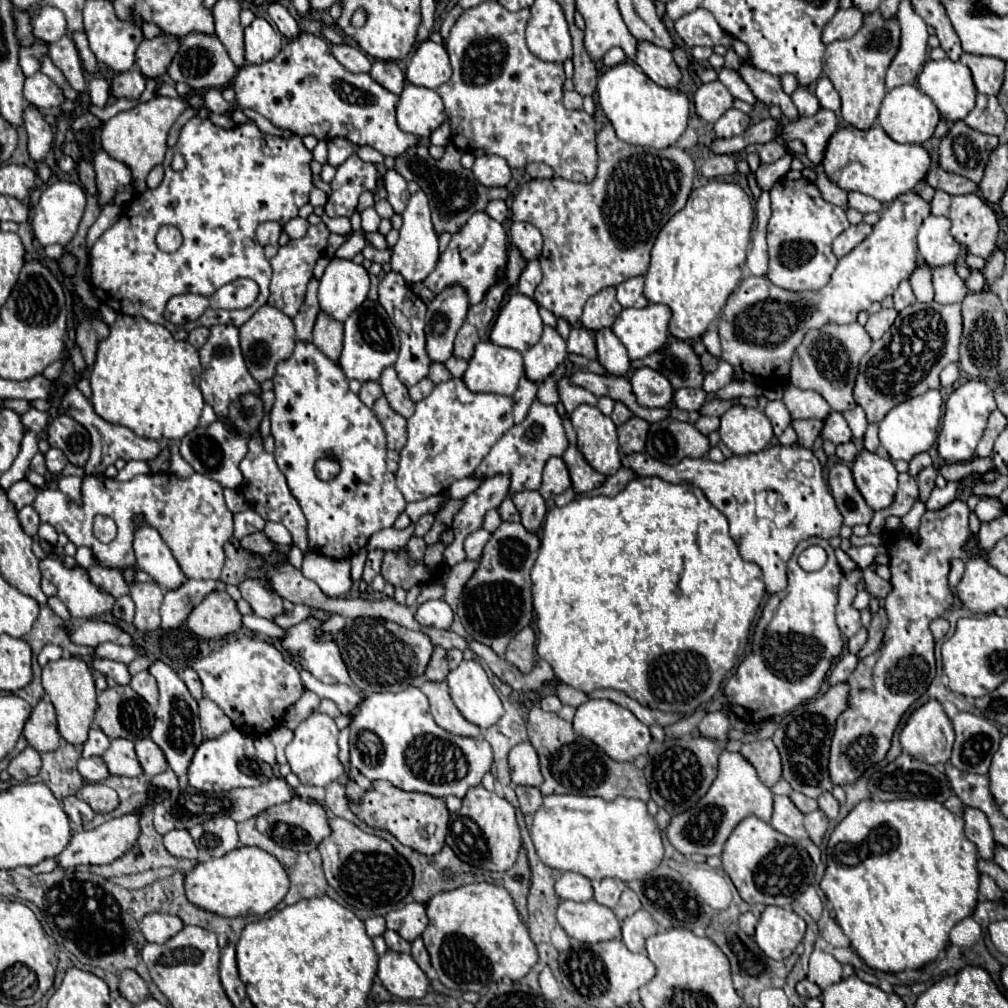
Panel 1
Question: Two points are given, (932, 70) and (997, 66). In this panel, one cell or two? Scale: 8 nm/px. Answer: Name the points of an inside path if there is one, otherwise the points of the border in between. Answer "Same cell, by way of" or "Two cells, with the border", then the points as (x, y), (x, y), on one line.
Two cells, with the border (960, 61), (961, 63), (967, 65), (967, 67), (971, 70), (972, 80), (975, 84), (978, 93)

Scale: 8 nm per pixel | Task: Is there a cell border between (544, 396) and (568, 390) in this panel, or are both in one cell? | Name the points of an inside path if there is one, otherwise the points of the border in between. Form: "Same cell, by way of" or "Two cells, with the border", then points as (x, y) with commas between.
Two cells, with the border (560, 402), (559, 392), (557, 391), (556, 384), (557, 381), (564, 374), (568, 373)

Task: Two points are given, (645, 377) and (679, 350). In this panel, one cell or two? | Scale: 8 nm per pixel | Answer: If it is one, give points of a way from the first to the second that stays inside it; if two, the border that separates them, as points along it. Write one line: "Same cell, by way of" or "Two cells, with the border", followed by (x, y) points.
Two cells, with the border (633, 369), (637, 370), (641, 367), (651, 367), (651, 369), (659, 371), (659, 373), (662, 373), (671, 382), (671, 385), (673, 386), (674, 390)

